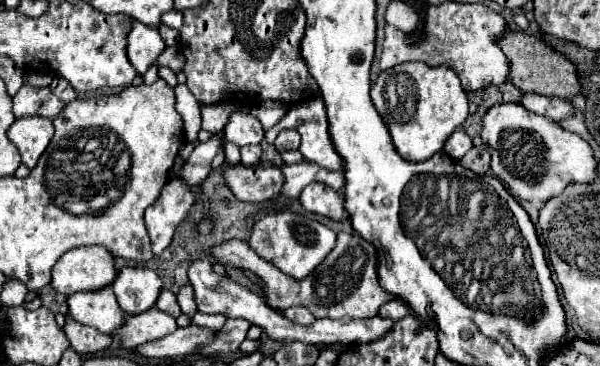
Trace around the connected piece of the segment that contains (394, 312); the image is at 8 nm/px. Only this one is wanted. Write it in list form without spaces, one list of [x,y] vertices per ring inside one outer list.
[[[394,299],[394,301],[386,303],[386,305],[382,305],[382,309],[380,309],[382,317],[390,317],[394,321],[400,321],[400,317],[406,317],[410,313],[412,313],[410,307],[402,299]]]

